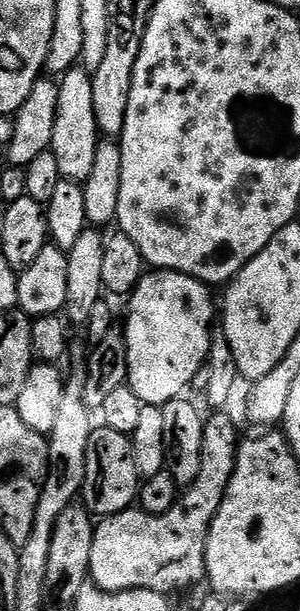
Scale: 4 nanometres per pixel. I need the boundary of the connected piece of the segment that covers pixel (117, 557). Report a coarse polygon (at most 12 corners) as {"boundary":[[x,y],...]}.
{"boundary":[[229,412],[205,418],[200,475],[157,517],[97,522],[89,580],[167,595],[206,575],[234,474]]}

